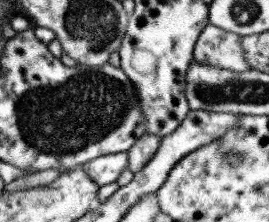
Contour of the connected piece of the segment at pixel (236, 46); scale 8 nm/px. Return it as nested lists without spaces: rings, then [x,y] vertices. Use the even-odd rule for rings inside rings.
[[[207,23],[194,48],[193,59],[201,65],[211,65],[233,72],[253,70],[243,56],[242,37]]]

